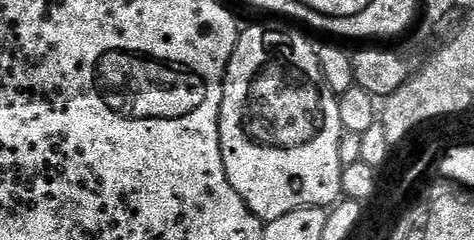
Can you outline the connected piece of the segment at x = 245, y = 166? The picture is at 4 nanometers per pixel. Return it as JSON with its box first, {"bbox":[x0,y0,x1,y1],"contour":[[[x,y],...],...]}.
{"bbox":[218,25,342,223],"contour":[[[250,25],[241,30],[222,84],[218,130],[228,183],[263,223],[300,208],[330,207],[342,197],[342,160],[339,94],[324,83],[315,42],[298,33]]]}

